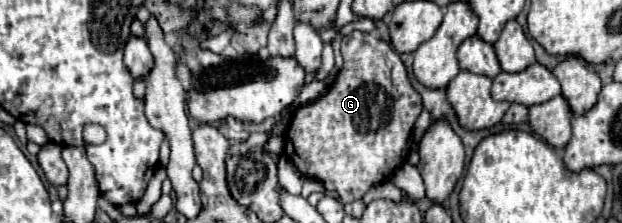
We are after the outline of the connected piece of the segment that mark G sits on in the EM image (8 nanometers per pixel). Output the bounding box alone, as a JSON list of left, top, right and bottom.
[284,30,422,204]

